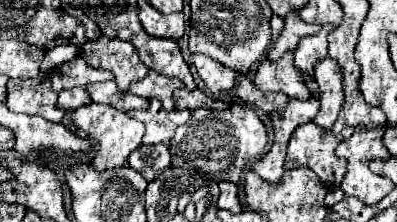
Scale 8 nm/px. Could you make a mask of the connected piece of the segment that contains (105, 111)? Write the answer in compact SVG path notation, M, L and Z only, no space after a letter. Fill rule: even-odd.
M96 103L84 105L74 111L74 127L88 133L96 141L96 155L90 161L90 165L96 171L122 167L126 163L128 155L140 147L142 135L144 135L144 123L128 117L124 111L118 111L110 105L96 105Z

